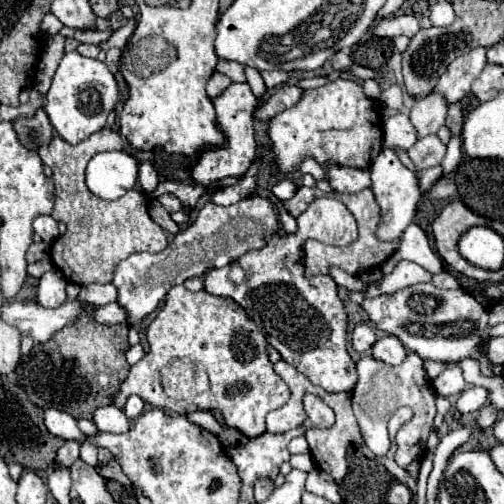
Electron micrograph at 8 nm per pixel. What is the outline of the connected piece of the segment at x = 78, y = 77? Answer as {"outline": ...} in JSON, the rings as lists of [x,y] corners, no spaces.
{"outline":[[[71,51],[65,53],[57,67],[51,89],[45,95],[45,111],[57,133],[71,145],[77,145],[105,127],[107,115],[115,109],[119,97],[121,97],[119,83],[103,61],[83,57],[77,51]]]}

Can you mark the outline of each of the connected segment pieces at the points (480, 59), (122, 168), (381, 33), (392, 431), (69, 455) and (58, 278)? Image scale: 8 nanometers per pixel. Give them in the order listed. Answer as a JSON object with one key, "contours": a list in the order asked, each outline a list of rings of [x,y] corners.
{"contours":[[[[485,47],[471,49],[469,53],[457,57],[447,67],[447,71],[441,75],[437,83],[437,91],[441,91],[441,95],[445,95],[449,103],[461,101],[471,91],[475,77],[483,71],[485,65],[487,65]]],[[[107,151],[97,153],[87,165],[87,187],[93,195],[101,199],[119,199],[137,183],[137,159],[127,151]]],[[[399,15],[383,19],[375,29],[373,37],[387,37],[393,39],[397,35],[415,35],[419,31],[419,21],[413,15]]],[[[401,407],[401,409],[397,409],[395,413],[393,413],[393,417],[391,417],[391,421],[389,421],[389,437],[390,439],[394,439],[395,435],[397,435],[397,431],[405,425],[413,416],[413,411],[409,407]]],[[[65,441],[65,445],[57,453],[57,459],[53,463],[53,469],[59,471],[63,467],[69,467],[77,457],[79,457],[79,443],[77,441]]],[[[53,267],[51,271],[47,271],[41,279],[39,279],[39,287],[37,287],[37,303],[43,307],[59,307],[67,295],[65,295],[65,287],[67,287],[67,279],[61,273],[59,267]]]]}

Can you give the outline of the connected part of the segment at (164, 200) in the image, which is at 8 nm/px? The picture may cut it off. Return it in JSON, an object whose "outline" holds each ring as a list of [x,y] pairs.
{"outline":[[[165,193],[165,195],[159,195],[159,199],[157,199],[169,213],[171,211],[181,211],[181,201],[175,197],[175,195],[171,195],[171,193]]]}

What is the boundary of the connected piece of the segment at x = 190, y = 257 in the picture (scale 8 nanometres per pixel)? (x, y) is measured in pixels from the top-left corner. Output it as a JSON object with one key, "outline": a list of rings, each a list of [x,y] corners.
{"outline":[[[249,195],[245,199],[241,199],[239,203],[233,203],[229,207],[219,207],[213,203],[207,203],[197,217],[193,219],[193,223],[183,229],[181,233],[175,235],[175,239],[167,245],[167,249],[151,255],[151,253],[133,253],[127,259],[119,261],[113,269],[113,285],[117,287],[117,303],[127,311],[127,323],[135,325],[139,323],[145,315],[153,313],[157,309],[157,305],[165,299],[165,291],[173,285],[181,285],[185,279],[189,277],[201,277],[209,267],[223,267],[233,259],[239,259],[243,253],[263,247],[265,245],[265,237],[269,237],[271,233],[275,233],[279,229],[277,225],[277,215],[273,213],[273,207],[267,199],[259,197],[259,195]]]}

